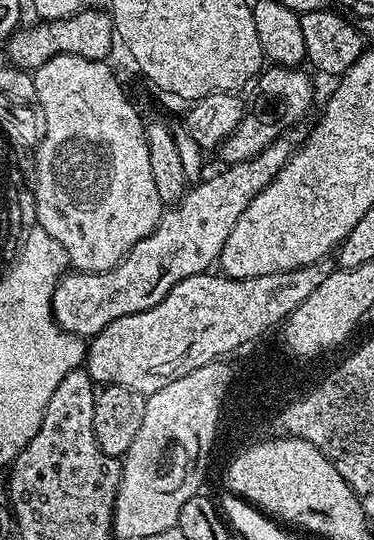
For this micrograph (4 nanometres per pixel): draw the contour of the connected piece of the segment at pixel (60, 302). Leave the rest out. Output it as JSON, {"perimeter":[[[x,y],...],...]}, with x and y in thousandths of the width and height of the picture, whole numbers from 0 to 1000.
{"perimeter":[[[770,256],[738,257],[719,274],[706,274],[684,289],[671,289],[666,296],[650,296],[636,304],[615,304],[591,309],[591,319],[580,326],[537,331],[516,339],[503,354],[476,376],[457,380],[430,398],[422,419],[369,456],[358,456],[318,481],[310,491],[281,504],[219,504],[193,500],[160,517],[155,530],[144,537],[139,554],[139,580],[150,591],[150,600],[168,615],[195,615],[217,626],[243,626],[294,604],[294,596],[316,596],[316,589],[337,589],[337,581],[369,581],[380,574],[401,574],[476,530],[511,511],[532,511],[553,506],[556,496],[580,487],[604,456],[604,441],[615,441],[615,426],[626,426],[647,389],[722,344],[722,337],[759,313],[759,302],[786,280],[786,267]]]}

